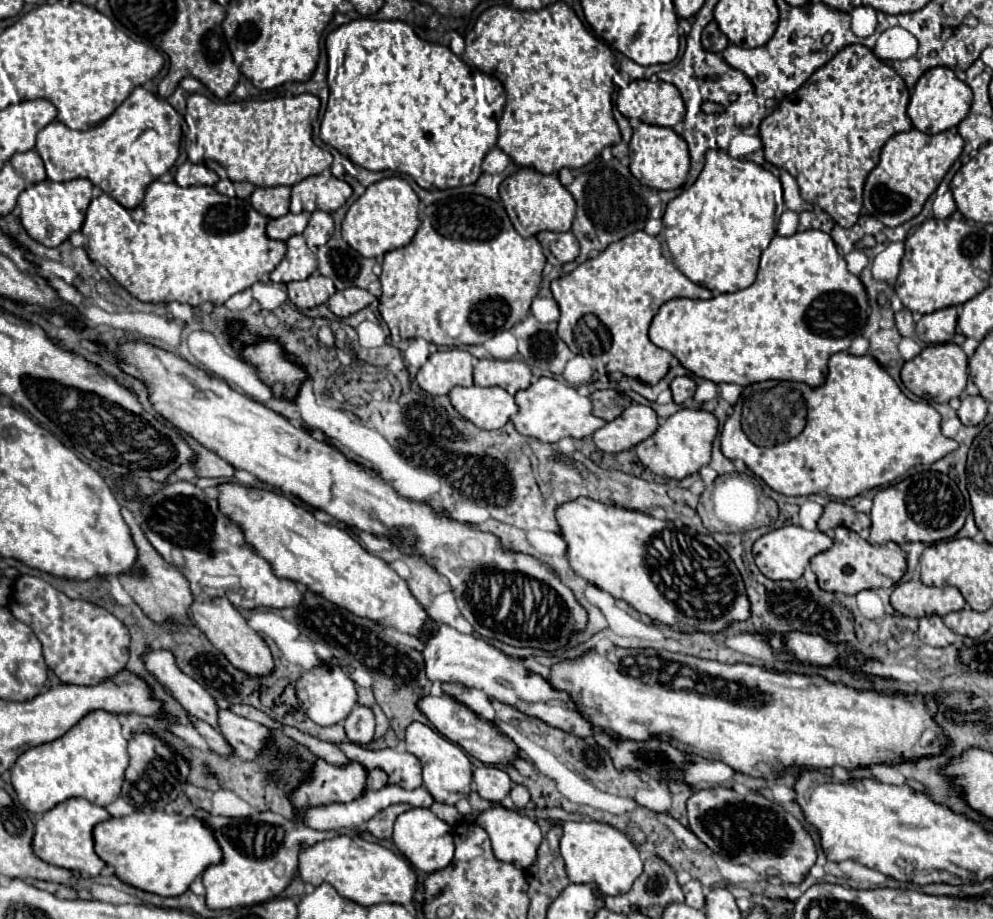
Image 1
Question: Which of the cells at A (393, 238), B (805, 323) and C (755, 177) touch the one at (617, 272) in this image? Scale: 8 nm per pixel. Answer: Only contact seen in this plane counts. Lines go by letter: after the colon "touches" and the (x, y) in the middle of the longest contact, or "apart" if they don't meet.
A: apart
B: touches (658, 310)
C: touches (690, 279)

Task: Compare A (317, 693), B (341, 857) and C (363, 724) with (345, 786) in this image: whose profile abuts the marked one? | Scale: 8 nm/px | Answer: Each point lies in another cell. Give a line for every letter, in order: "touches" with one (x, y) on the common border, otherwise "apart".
A: apart
B: apart
C: apart

